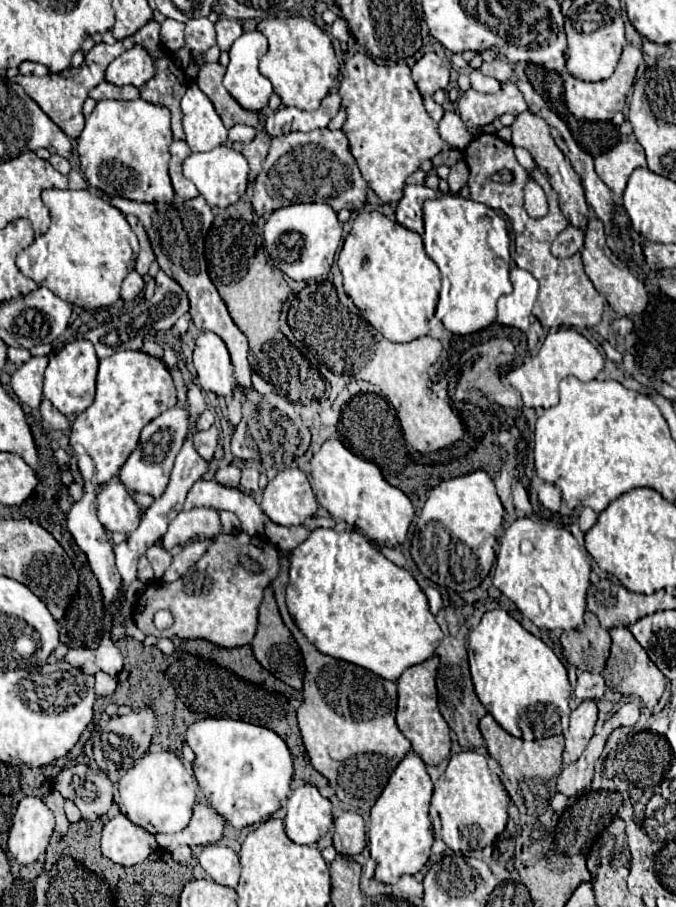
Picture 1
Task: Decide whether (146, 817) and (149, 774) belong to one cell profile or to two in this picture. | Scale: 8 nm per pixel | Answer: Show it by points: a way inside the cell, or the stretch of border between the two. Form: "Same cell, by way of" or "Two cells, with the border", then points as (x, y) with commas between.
Same cell, by way of (150, 794)

